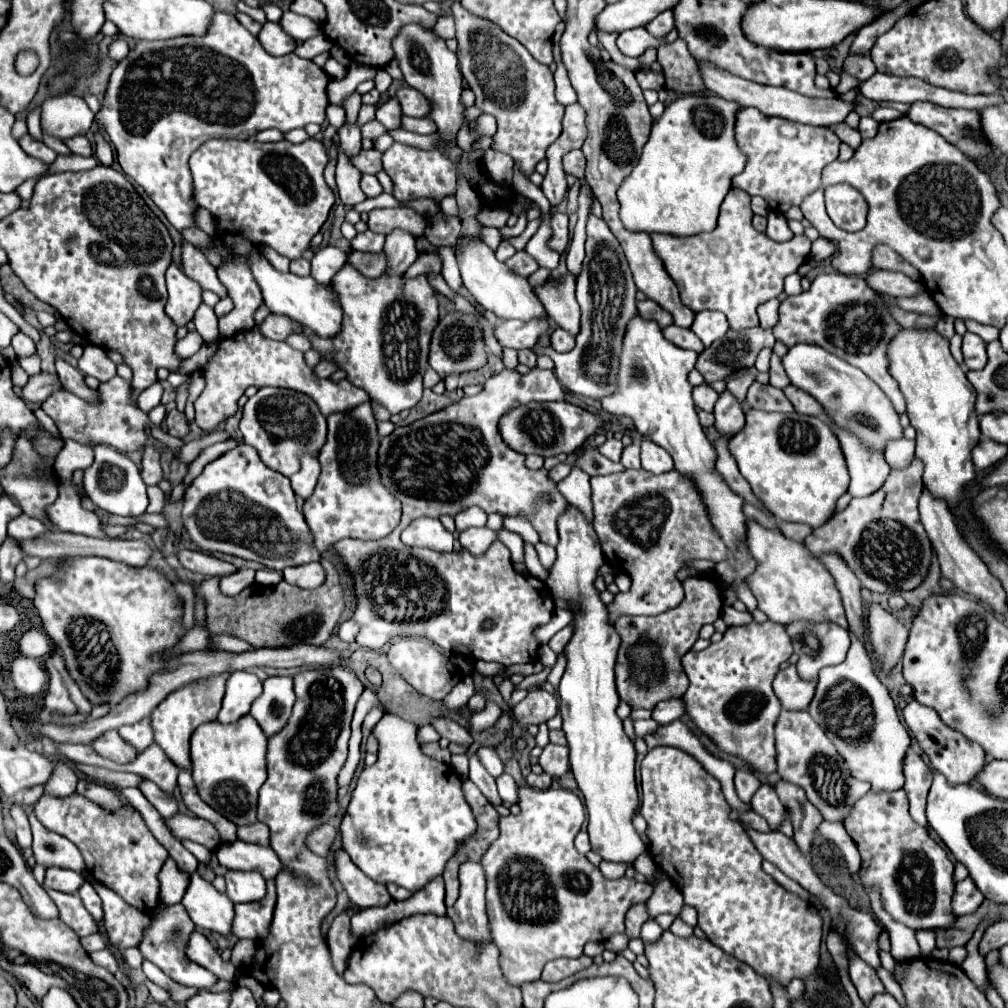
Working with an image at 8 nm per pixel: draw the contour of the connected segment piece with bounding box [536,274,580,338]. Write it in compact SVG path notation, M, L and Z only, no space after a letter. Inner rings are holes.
M572 274L562 276L558 282L546 282L544 286L536 288L536 292L548 316L552 316L560 328L576 338L580 334L580 306L574 296Z

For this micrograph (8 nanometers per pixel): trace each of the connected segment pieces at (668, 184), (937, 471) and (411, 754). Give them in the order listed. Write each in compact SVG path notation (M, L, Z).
M684 94L666 106L664 114L652 124L652 132L640 162L618 190L618 202L622 206L620 218L628 230L692 236L716 228L718 208L730 190L732 178L740 174L746 164L746 156L738 148L734 132L738 110L740 104L724 100L716 94Z
M902 328L900 332L896 332L892 344L888 346L888 366L906 400L910 424L916 428L916 458L924 462L924 486L932 490L934 496L944 498L950 508L956 508L960 502L960 492L968 482L976 478L976 468L970 458L970 450L974 448L976 440L980 440L978 414L974 412L976 392L968 382L964 370L952 358L948 340L934 332L934 328Z
M384 714L374 726L372 734L376 736L380 750L374 766L368 766L360 772L358 782L352 790L350 804L340 822L342 850L350 854L352 862L374 882L396 884L418 892L432 880L432 876L444 874L444 864L458 852L458 846L476 834L476 818L464 798L462 778L454 772L450 764L438 762L426 756L416 742L418 726L406 722L398 716Z

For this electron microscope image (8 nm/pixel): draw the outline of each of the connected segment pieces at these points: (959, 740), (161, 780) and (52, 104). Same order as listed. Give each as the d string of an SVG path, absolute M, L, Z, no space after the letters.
M912 700L904 710L904 720L908 724L908 728L912 730L912 734L916 736L920 748L928 754L932 766L942 772L950 784L970 784L976 774L980 772L980 768L986 764L984 760L984 750L974 744L972 740L968 740L964 734L948 728L936 714L934 708L928 708L928 706L922 706L918 700Z
M150 744L142 754L138 754L138 758L132 764L120 766L120 770L138 772L140 776L156 782L166 792L174 792L176 788L178 766L172 764L172 760L168 760L168 756L158 744Z
M72 94L48 96L42 102L42 132L66 140L70 136L84 136L94 120L88 104Z

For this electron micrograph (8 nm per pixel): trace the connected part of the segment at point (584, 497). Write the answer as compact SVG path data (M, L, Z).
M574 468L562 482L558 482L558 490L564 494L570 506L578 508L586 520L592 524L592 500L590 500L590 476L578 468Z

